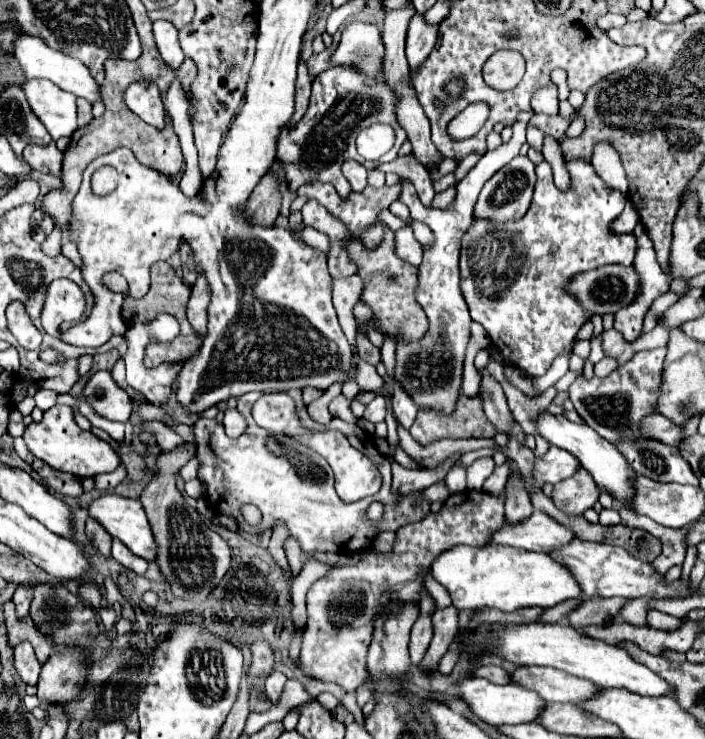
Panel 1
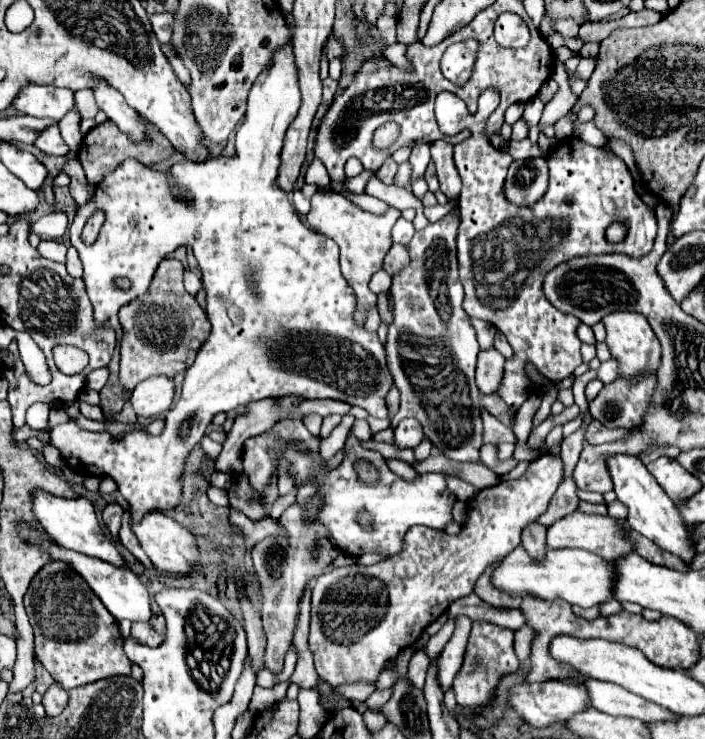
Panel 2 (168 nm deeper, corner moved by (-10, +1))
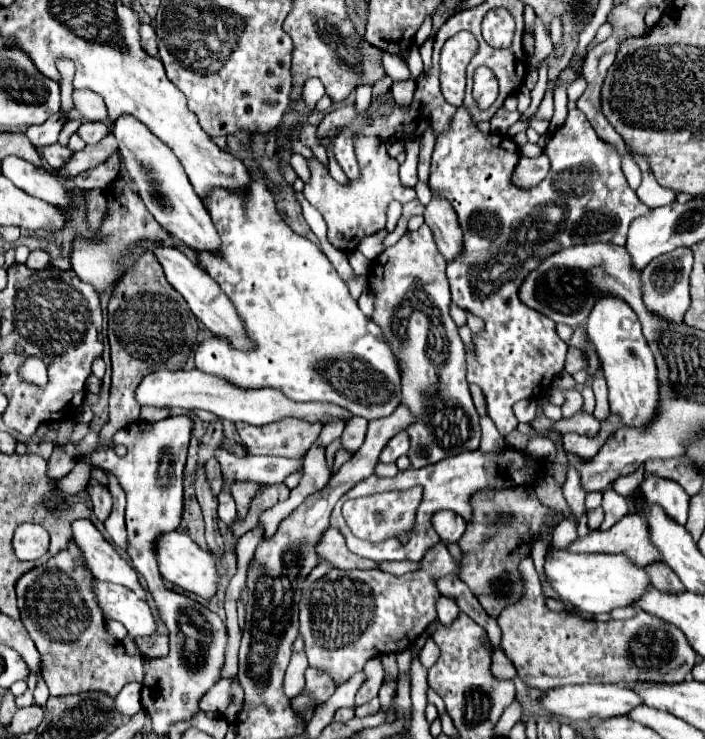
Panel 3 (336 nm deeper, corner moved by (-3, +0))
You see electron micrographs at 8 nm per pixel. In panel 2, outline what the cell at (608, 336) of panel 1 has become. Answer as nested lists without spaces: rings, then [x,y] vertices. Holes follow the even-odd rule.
[[[610,358],[606,362],[602,362],[602,366],[598,368],[598,378],[604,382],[604,384],[610,384],[614,382],[618,376],[620,376],[620,370],[618,370],[618,360],[616,358]]]

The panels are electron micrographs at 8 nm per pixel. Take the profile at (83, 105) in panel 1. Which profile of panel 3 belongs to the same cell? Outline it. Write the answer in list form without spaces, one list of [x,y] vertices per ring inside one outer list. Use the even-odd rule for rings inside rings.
[[[89,89],[73,91],[73,105],[85,121],[105,121],[107,119],[107,109],[103,105],[103,99],[97,93],[91,93]]]

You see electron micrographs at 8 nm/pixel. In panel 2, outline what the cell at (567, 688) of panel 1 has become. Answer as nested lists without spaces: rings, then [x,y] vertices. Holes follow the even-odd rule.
[[[586,678],[582,682],[586,686],[586,692],[590,694],[590,704],[610,716],[628,716],[638,718],[642,722],[650,720],[672,720],[674,714],[654,702],[648,702],[632,692],[626,692],[618,684]]]

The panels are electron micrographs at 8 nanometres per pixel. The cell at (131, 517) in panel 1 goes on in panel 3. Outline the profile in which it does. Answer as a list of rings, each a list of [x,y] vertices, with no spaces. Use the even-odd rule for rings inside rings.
[[[175,531],[175,533],[167,533],[163,539],[159,539],[157,561],[159,561],[161,577],[167,579],[169,583],[181,587],[183,591],[195,593],[205,601],[215,597],[215,593],[219,589],[219,571],[217,571],[215,555],[201,549],[189,535]]]

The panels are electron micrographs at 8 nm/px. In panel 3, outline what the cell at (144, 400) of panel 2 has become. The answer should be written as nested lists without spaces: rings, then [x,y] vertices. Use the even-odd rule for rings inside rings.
[[[197,369],[193,371],[155,371],[147,375],[137,389],[137,401],[141,405],[151,405],[151,407],[169,407],[173,415],[181,415],[193,409],[205,409],[233,423],[245,421],[257,427],[269,425],[269,423],[275,423],[287,417],[301,419],[307,423],[321,423],[321,425],[329,425],[339,419],[347,423],[353,417],[351,411],[339,405],[333,405],[333,403],[299,403],[299,401],[285,397],[279,389],[271,389],[271,387],[241,389],[223,377],[215,377],[215,375],[197,371]]]

